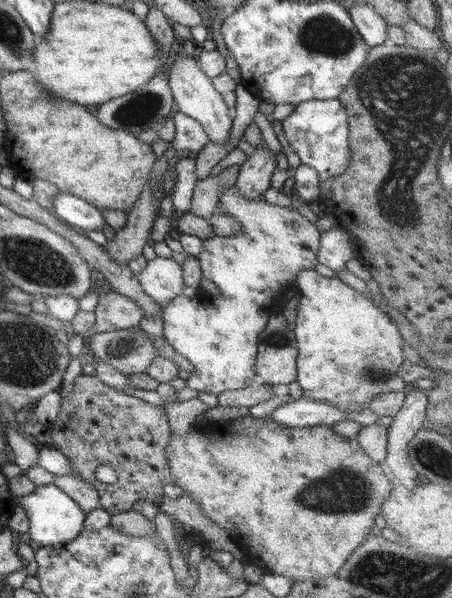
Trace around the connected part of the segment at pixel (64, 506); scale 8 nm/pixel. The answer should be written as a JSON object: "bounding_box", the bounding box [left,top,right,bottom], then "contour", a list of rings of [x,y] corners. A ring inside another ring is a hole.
{"bounding_box":[18,484,87,546],"contour":[[[52,484],[36,486],[36,490],[28,496],[18,496],[18,501],[29,519],[30,538],[43,546],[55,545],[56,543],[72,542],[84,529],[84,520],[87,512],[68,496],[66,492]]]}

